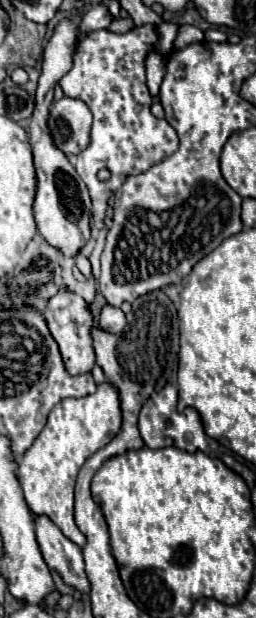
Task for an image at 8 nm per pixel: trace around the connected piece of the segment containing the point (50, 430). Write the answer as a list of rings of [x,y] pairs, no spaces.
[[[98,384],[98,390],[84,398],[60,400],[38,434],[34,444],[24,452],[18,464],[18,480],[22,484],[26,502],[34,512],[42,512],[76,544],[86,544],[84,534],[74,524],[74,484],[80,466],[102,446],[106,446],[120,430],[122,412],[120,398],[114,384]]]

